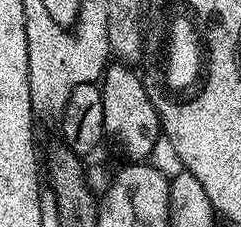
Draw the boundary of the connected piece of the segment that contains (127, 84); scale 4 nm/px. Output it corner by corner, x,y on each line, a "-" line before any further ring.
111,64
107,66
101,80
102,100
104,101
105,138
110,139
131,160
143,160
146,154
160,143
160,116
152,105
146,92
141,74
138,75
130,65

